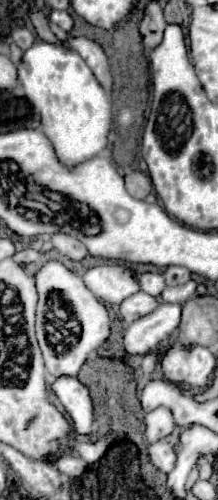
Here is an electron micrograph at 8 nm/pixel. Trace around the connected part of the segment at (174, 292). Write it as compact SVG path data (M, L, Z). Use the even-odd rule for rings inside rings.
M188 281L186 285L178 285L178 287L166 287L162 291L162 299L166 303L186 303L190 297L196 295L196 281Z

